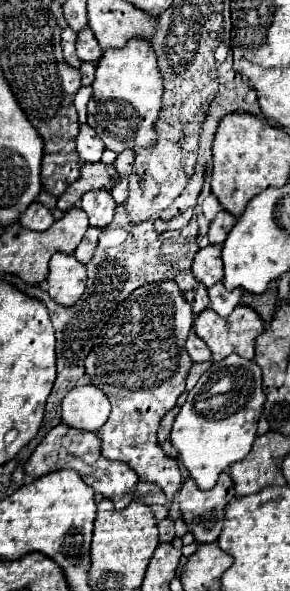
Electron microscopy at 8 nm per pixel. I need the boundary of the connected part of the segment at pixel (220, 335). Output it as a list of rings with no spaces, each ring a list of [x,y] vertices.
[[[238,305],[238,309],[234,309],[232,315],[228,315],[228,317],[220,317],[212,309],[206,309],[196,317],[194,331],[198,333],[198,337],[202,337],[206,341],[208,349],[212,351],[214,361],[222,361],[230,353],[236,353],[244,359],[252,359],[254,347],[256,347],[256,337],[264,331],[264,321],[260,319],[260,315],[254,309],[244,307],[244,305]]]

